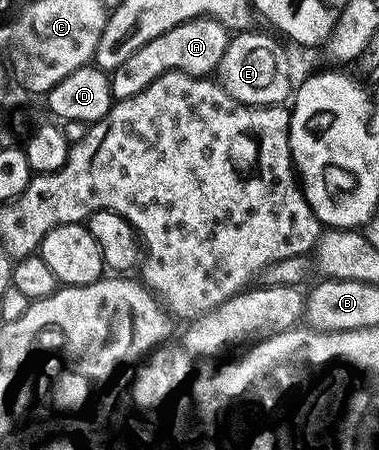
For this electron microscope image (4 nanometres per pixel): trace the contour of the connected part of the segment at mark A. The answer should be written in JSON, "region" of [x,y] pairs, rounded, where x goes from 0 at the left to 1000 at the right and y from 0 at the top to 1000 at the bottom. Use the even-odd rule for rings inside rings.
{"region":[[[565,40],[493,44],[441,71],[430,71],[430,80],[409,80],[409,89],[377,98],[377,107],[367,107],[367,116],[356,116],[340,131],[325,133],[325,142],[314,142],[314,151],[293,158],[301,220],[317,222],[356,213],[367,204],[377,204],[377,196],[409,187],[409,178],[420,178],[420,169],[454,156],[522,169],[559,167],[588,133],[591,118],[599,116],[607,82],[609,69]]]}

